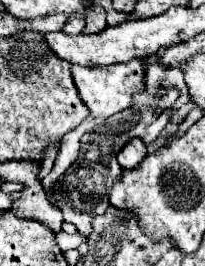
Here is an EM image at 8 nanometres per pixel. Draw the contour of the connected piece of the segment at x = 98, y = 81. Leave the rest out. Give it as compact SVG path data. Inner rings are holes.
M126 62L126 64L120 64L120 66L100 66L100 68L82 68L82 74L72 74L74 78L74 84L78 88L78 94L82 98L82 102L86 104L86 108L90 110L88 118L82 120L82 124L78 128L74 128L72 132L64 134L64 140L60 142L60 152L58 152L58 158L56 158L56 164L52 168L52 172L42 180L44 182L44 188L46 192L54 188L54 182L68 170L68 166L76 160L78 156L78 140L86 134L86 132L92 132L96 126L104 124L106 118L110 118L112 114L128 108L132 104L132 94L134 92L140 92L144 88L144 68L140 66L140 62Z

